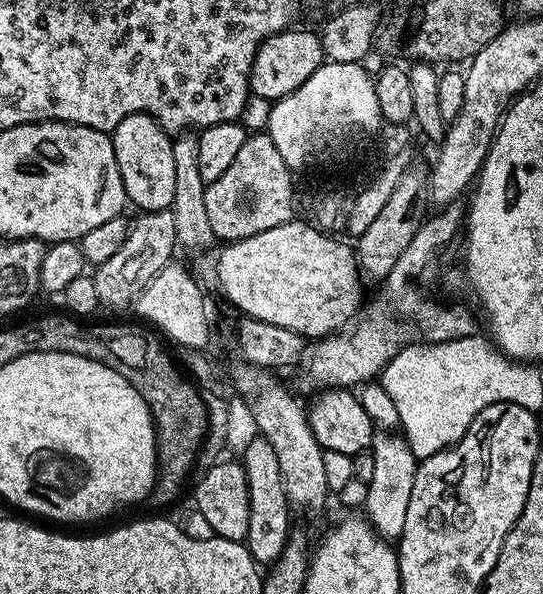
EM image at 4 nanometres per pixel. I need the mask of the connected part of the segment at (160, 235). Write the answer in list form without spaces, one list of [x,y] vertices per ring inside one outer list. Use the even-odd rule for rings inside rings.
[[[170,209],[144,211],[136,216],[118,252],[94,269],[95,288],[98,289],[102,307],[121,308],[128,303],[130,305],[145,290],[150,280],[162,268],[170,265],[171,256],[177,250],[174,214]]]

